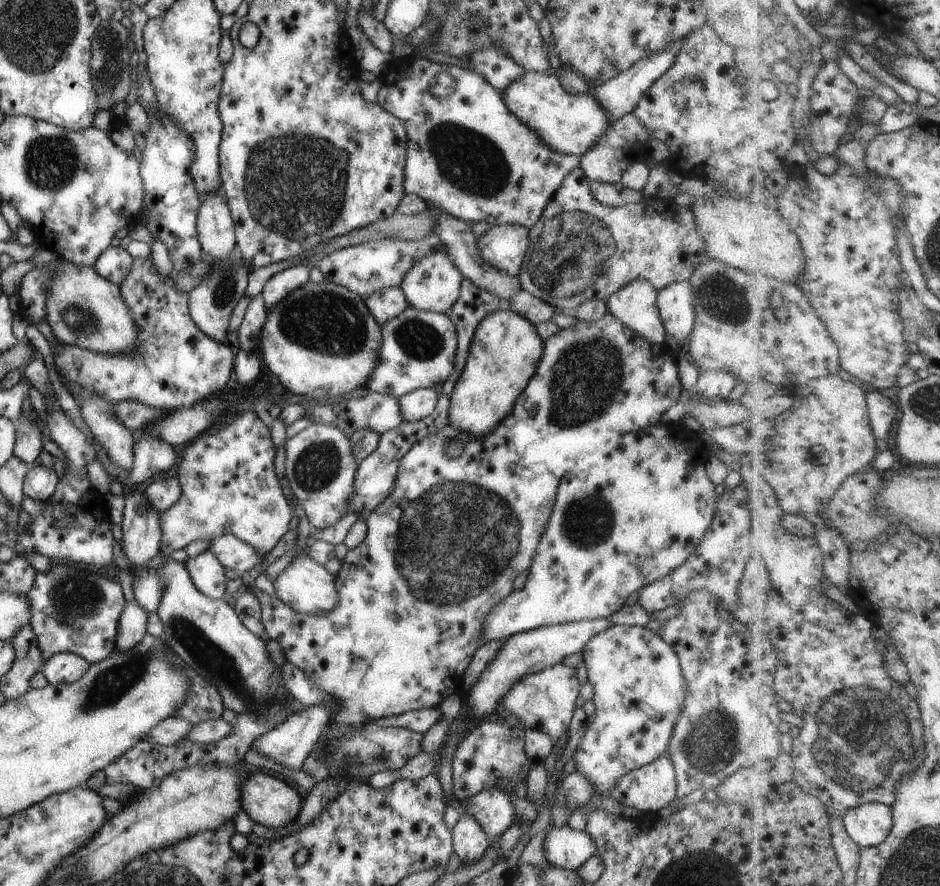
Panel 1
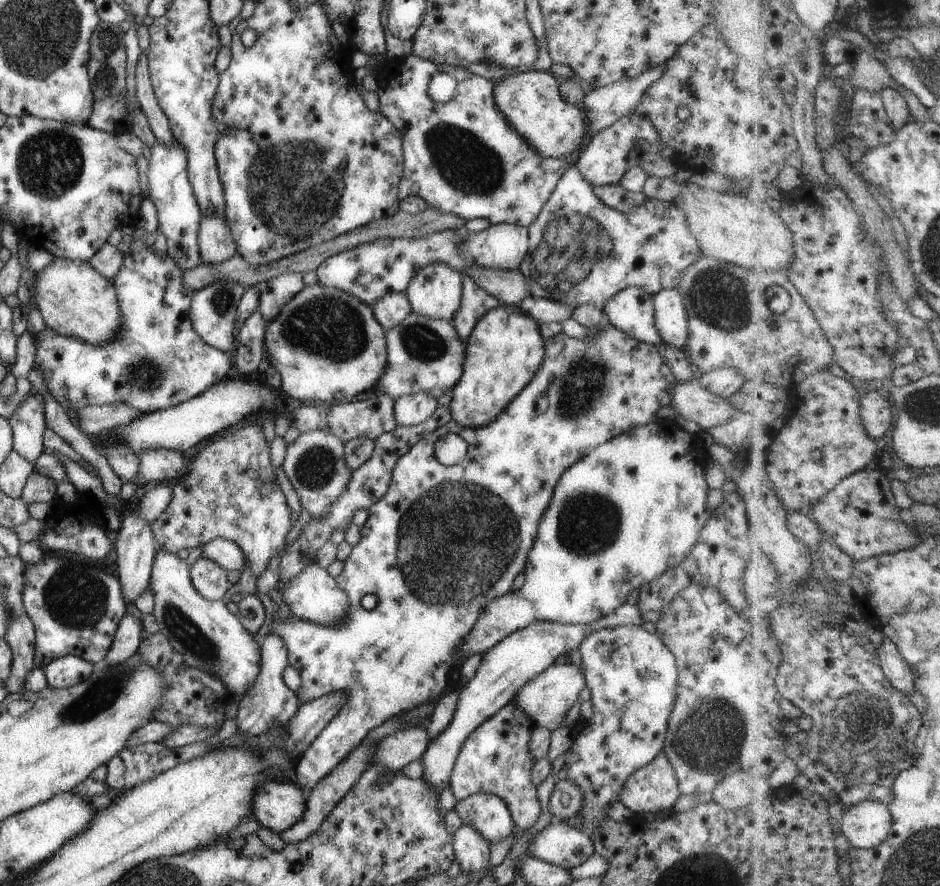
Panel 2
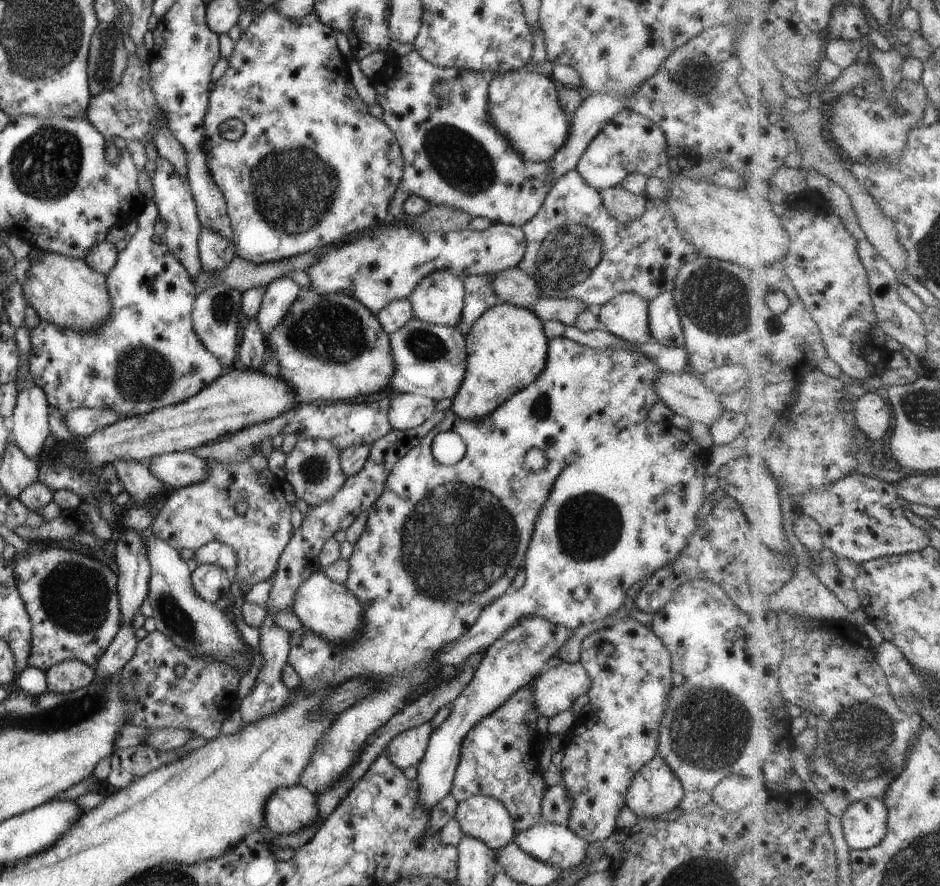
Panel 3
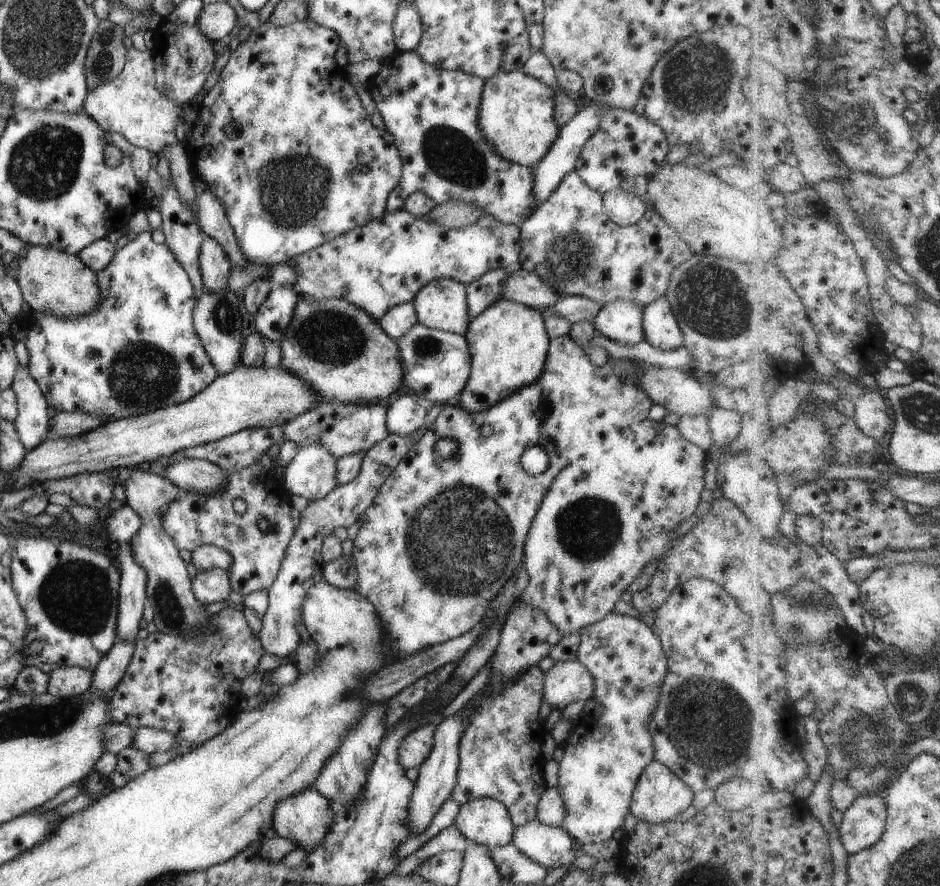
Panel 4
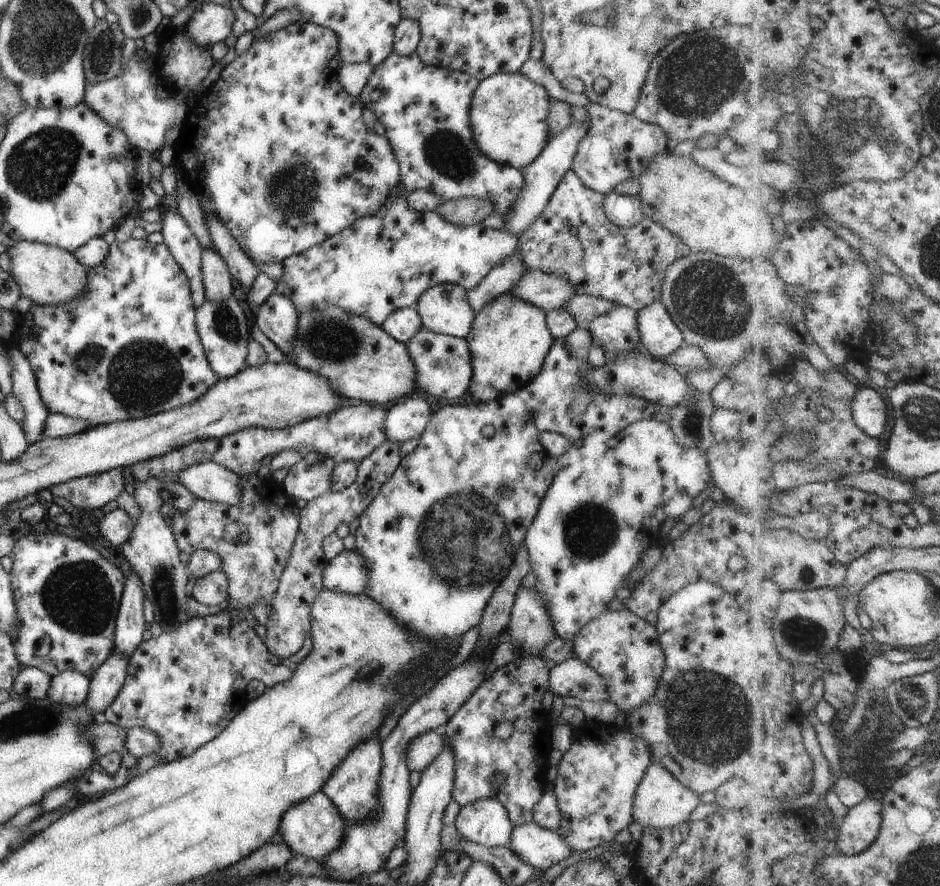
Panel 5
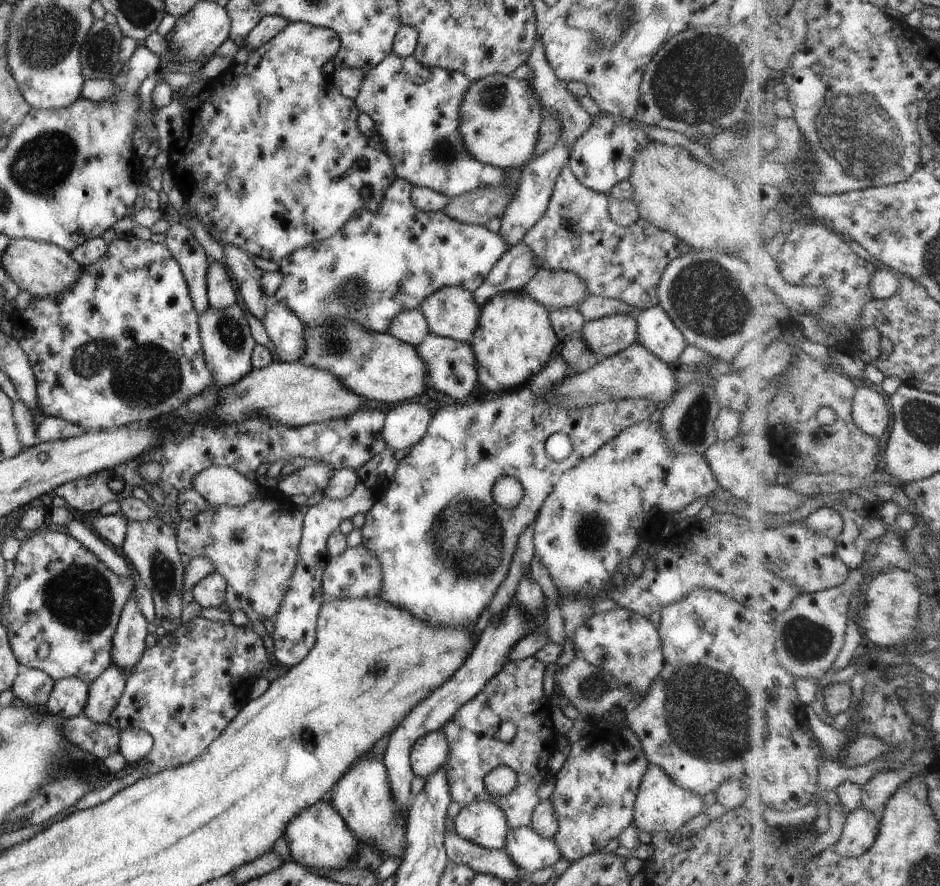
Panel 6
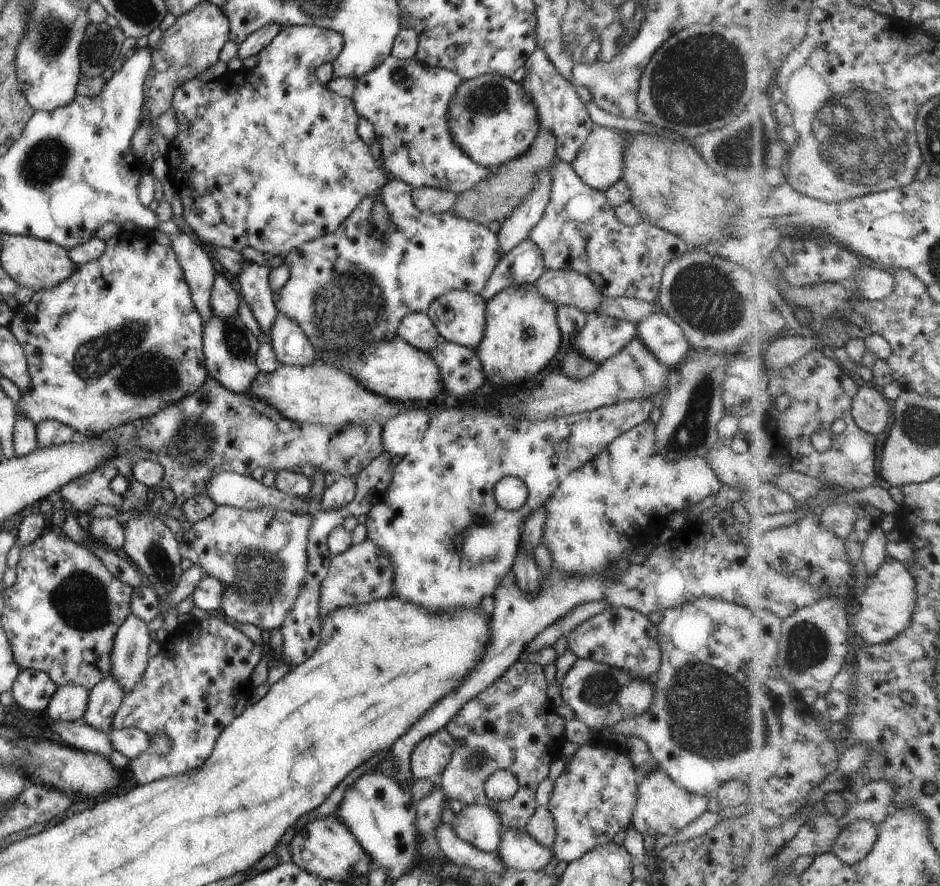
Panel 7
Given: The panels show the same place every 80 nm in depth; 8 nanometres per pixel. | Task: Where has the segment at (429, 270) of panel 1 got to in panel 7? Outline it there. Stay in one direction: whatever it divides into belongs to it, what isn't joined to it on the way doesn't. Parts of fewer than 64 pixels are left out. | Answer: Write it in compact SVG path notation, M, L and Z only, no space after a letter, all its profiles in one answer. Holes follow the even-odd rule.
M449 291L433 300L425 313L443 340L475 350L483 338L486 302L467 291Z

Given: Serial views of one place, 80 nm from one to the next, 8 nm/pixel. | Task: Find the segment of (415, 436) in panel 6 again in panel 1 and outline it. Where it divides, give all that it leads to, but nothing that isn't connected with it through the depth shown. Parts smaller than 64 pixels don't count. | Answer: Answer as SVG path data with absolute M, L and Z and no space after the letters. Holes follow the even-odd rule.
M420 388L405 393L398 398L400 418L410 423L425 418L433 412L437 397L433 388Z

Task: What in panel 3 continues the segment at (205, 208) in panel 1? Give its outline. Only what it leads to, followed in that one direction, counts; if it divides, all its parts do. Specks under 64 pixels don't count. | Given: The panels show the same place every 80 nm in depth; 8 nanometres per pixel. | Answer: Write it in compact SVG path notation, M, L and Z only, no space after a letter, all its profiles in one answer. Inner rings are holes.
M201 227L198 238L198 257L201 271L209 275L217 275L222 268L226 268L234 257L234 246L216 232Z

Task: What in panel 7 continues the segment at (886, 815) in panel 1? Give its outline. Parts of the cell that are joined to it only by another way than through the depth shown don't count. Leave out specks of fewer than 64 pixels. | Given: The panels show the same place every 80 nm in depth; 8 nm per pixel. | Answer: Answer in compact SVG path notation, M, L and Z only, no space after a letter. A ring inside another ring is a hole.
M858 820L842 830L832 852L845 864L854 865L866 859L877 842L877 826L871 821Z

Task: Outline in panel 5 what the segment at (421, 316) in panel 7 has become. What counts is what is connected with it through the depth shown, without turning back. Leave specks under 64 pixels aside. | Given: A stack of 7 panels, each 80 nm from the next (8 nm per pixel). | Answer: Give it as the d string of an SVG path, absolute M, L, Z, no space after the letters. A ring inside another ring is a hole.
M414 306L395 309L380 327L396 341L406 343L422 326Z

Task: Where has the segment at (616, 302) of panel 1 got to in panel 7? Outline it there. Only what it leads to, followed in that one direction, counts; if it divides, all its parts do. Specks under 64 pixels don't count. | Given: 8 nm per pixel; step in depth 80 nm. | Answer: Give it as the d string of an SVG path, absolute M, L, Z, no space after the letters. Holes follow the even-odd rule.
M607 315L590 316L571 338L569 348L599 364L636 336L635 327L633 323Z

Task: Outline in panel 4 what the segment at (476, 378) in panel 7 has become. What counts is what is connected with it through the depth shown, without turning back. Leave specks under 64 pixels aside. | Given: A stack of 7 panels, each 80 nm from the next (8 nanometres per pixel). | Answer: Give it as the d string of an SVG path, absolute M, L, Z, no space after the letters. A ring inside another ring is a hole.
M417 322L396 341L402 366L401 382L429 402L451 403L463 390L470 373L469 351L464 335L430 329Z

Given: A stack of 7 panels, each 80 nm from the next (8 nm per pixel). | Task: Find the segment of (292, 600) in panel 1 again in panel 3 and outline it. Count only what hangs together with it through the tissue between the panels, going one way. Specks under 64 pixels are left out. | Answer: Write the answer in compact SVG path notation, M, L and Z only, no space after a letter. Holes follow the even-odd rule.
M321 570L312 572L296 590L292 612L304 628L331 645L343 645L353 639L362 627L362 608L359 601L343 583L329 580Z

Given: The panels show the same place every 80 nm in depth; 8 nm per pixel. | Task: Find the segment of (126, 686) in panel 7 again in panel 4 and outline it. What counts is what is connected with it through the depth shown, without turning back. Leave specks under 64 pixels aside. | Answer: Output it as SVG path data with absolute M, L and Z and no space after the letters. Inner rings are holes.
M129 542L119 543L117 558L121 575L118 584L116 638L133 643L139 630L141 612L146 604L146 574L134 560Z

